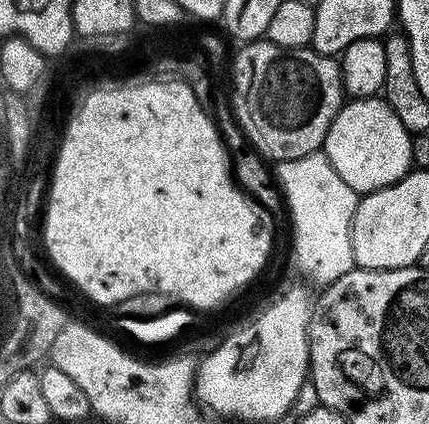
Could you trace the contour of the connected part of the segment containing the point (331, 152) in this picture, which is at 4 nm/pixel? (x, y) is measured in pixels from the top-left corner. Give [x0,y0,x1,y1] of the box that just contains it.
[324,98,411,191]

